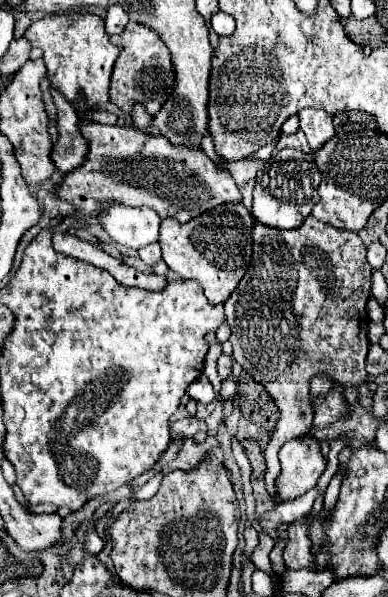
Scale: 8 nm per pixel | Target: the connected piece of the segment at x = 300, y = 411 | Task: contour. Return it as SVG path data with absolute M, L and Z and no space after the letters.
M312 214L304 220L300 228L290 232L278 232L278 228L264 228L264 224L254 224L252 228L254 252L246 276L240 280L236 292L224 302L226 322L232 328L230 342L234 346L236 362L260 382L280 408L280 420L272 442L268 444L266 458L266 488L272 496L274 480L280 474L278 450L284 442L294 436L302 436L312 428L312 408L308 382L318 372L328 372L332 380L348 386L362 384L368 376L366 354L368 354L368 314L366 302L370 298L372 268L366 262L366 246L358 234L350 230L338 230L330 224L316 220Z

